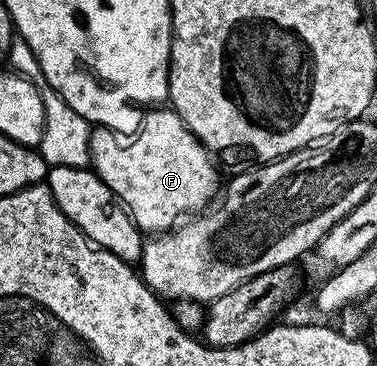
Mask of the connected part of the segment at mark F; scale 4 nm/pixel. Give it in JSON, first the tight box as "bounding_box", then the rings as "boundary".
{"bounding_box":[89,107,218,235],"boundary":[[[171,107],[150,108],[144,114],[143,127],[128,139],[122,139],[111,129],[94,128],[89,135],[89,160],[93,172],[111,187],[117,200],[129,210],[129,216],[145,235],[172,230],[178,224],[177,217],[183,216],[188,209],[200,211],[206,208],[215,197],[218,166],[209,150],[201,146],[196,135]]]}

